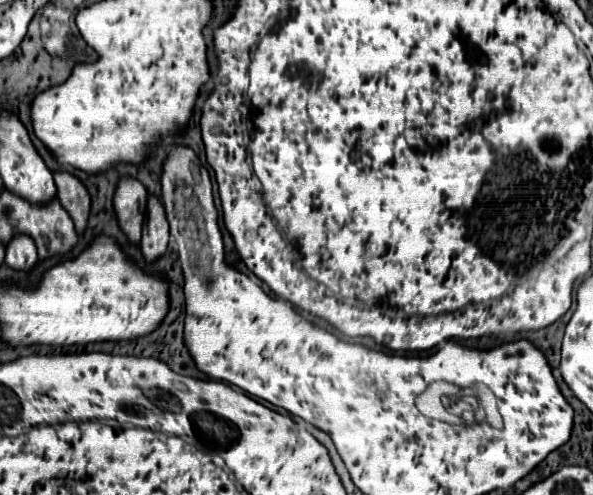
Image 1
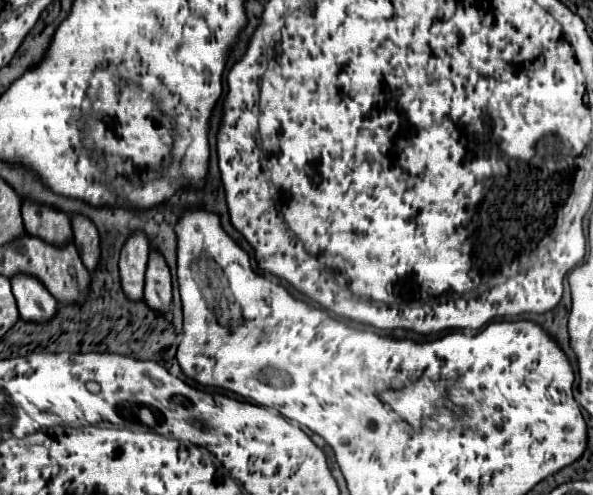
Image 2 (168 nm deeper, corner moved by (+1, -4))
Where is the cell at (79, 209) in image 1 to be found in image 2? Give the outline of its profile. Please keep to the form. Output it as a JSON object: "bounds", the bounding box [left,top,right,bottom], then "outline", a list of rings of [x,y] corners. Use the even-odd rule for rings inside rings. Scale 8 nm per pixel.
{"bounds":[71,215,101,271],"outline":[[[75,215],[71,219],[71,225],[73,225],[73,235],[75,235],[73,243],[77,245],[77,251],[81,253],[83,265],[87,267],[87,271],[95,271],[99,265],[99,259],[101,259],[99,233],[97,233],[95,225],[81,215]]]}

